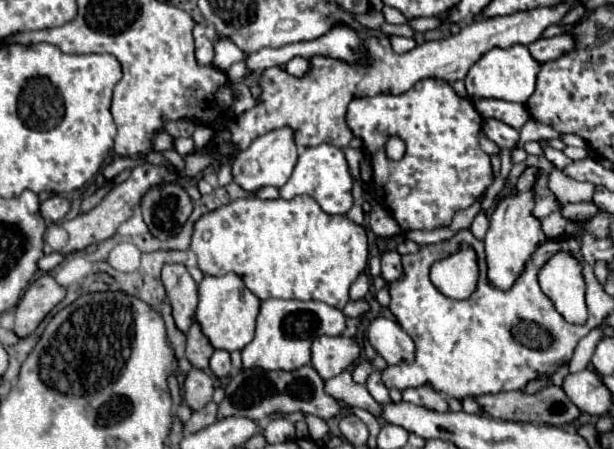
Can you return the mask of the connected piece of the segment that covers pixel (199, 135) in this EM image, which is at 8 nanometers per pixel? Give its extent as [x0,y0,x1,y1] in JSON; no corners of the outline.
[193,126,213,150]

